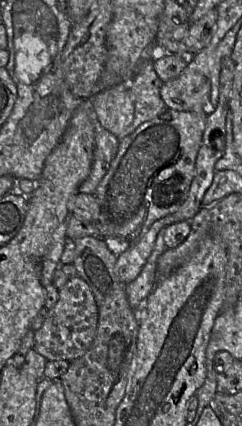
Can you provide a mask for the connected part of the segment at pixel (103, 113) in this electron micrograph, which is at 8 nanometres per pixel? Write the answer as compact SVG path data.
M126 84L96 93L91 100L99 123L113 135L118 136L132 123L134 104Z

